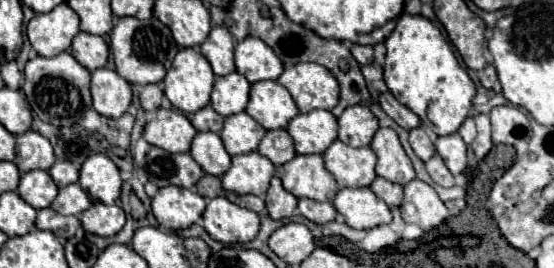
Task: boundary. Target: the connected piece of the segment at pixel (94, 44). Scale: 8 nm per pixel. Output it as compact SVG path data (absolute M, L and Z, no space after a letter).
M79 32L73 38L69 52L79 64L83 64L91 72L97 68L103 68L107 64L107 58L109 58L107 42L101 36L87 34L87 32Z

